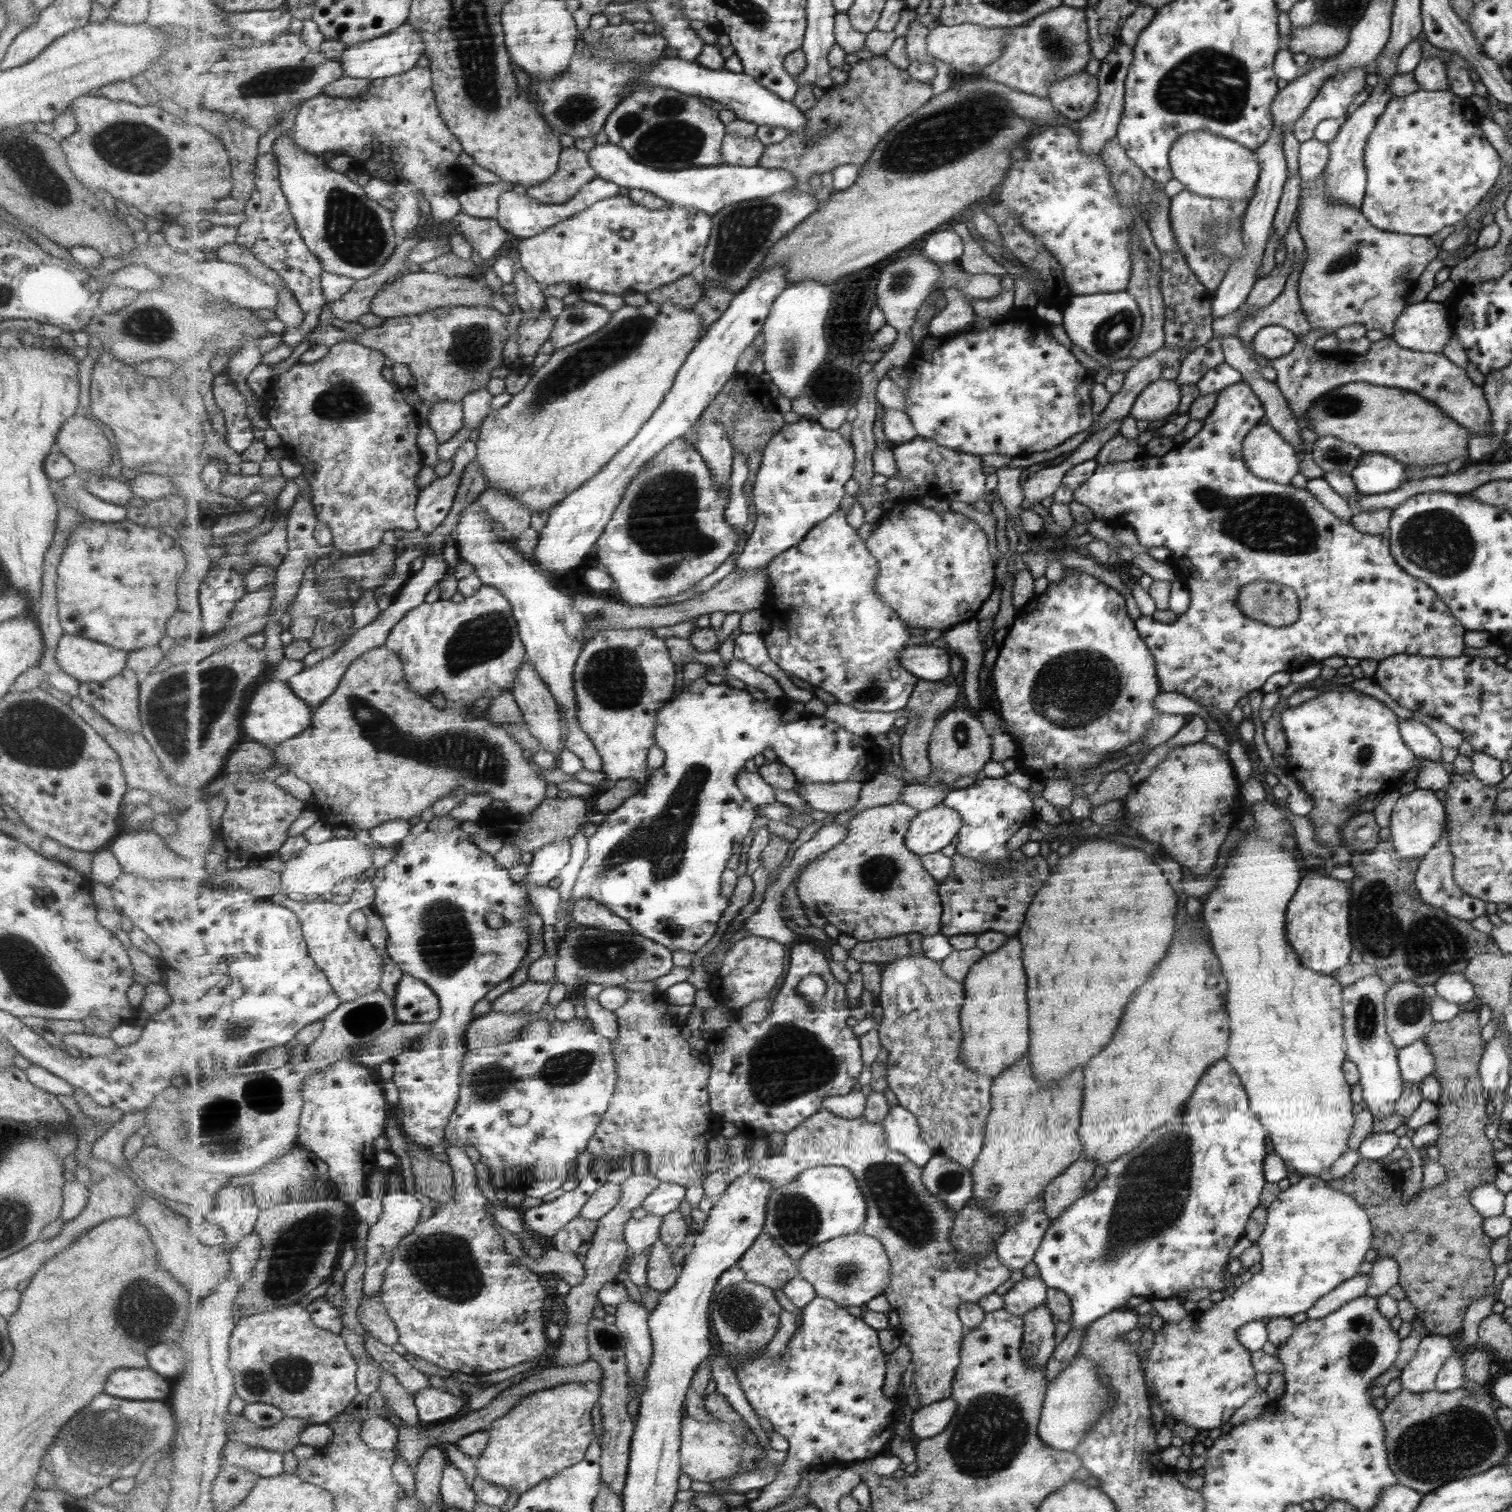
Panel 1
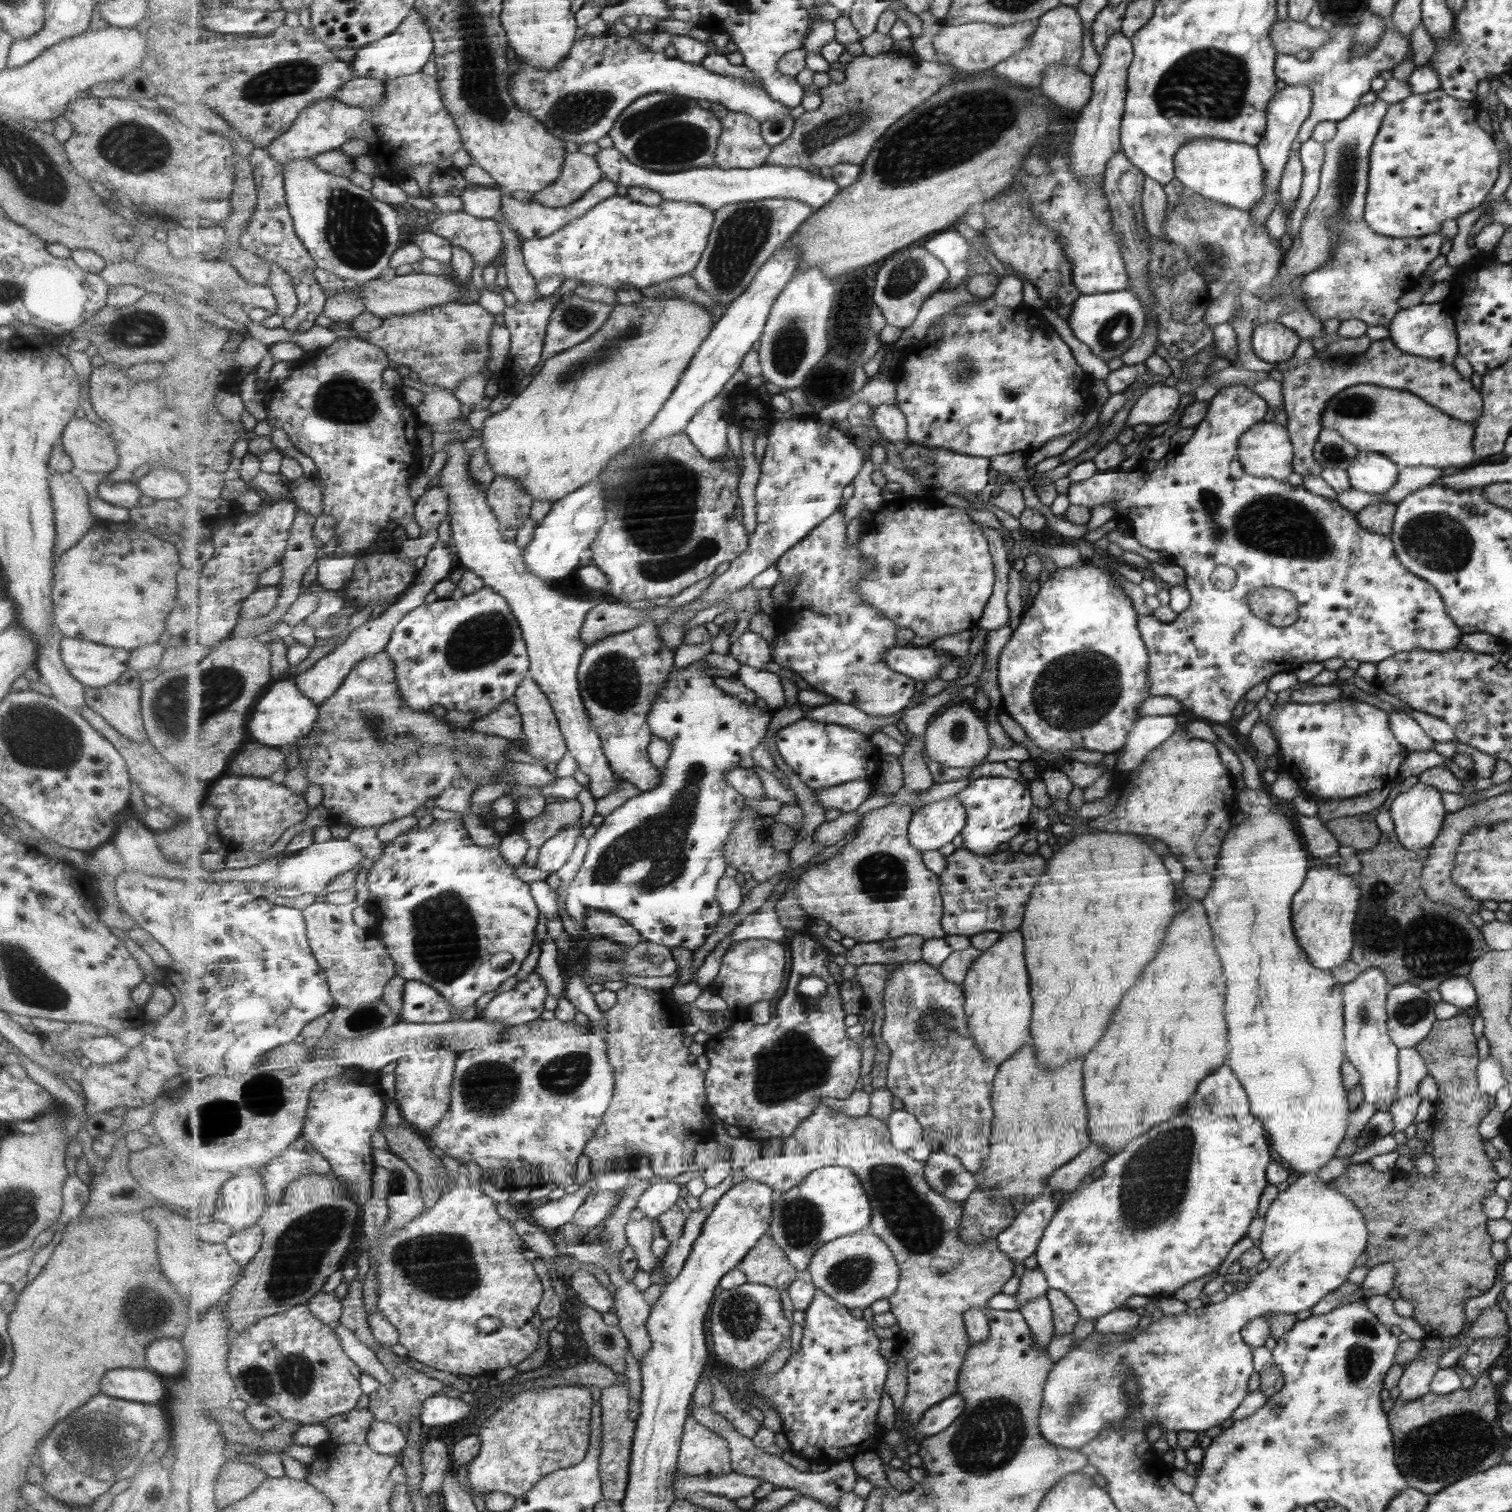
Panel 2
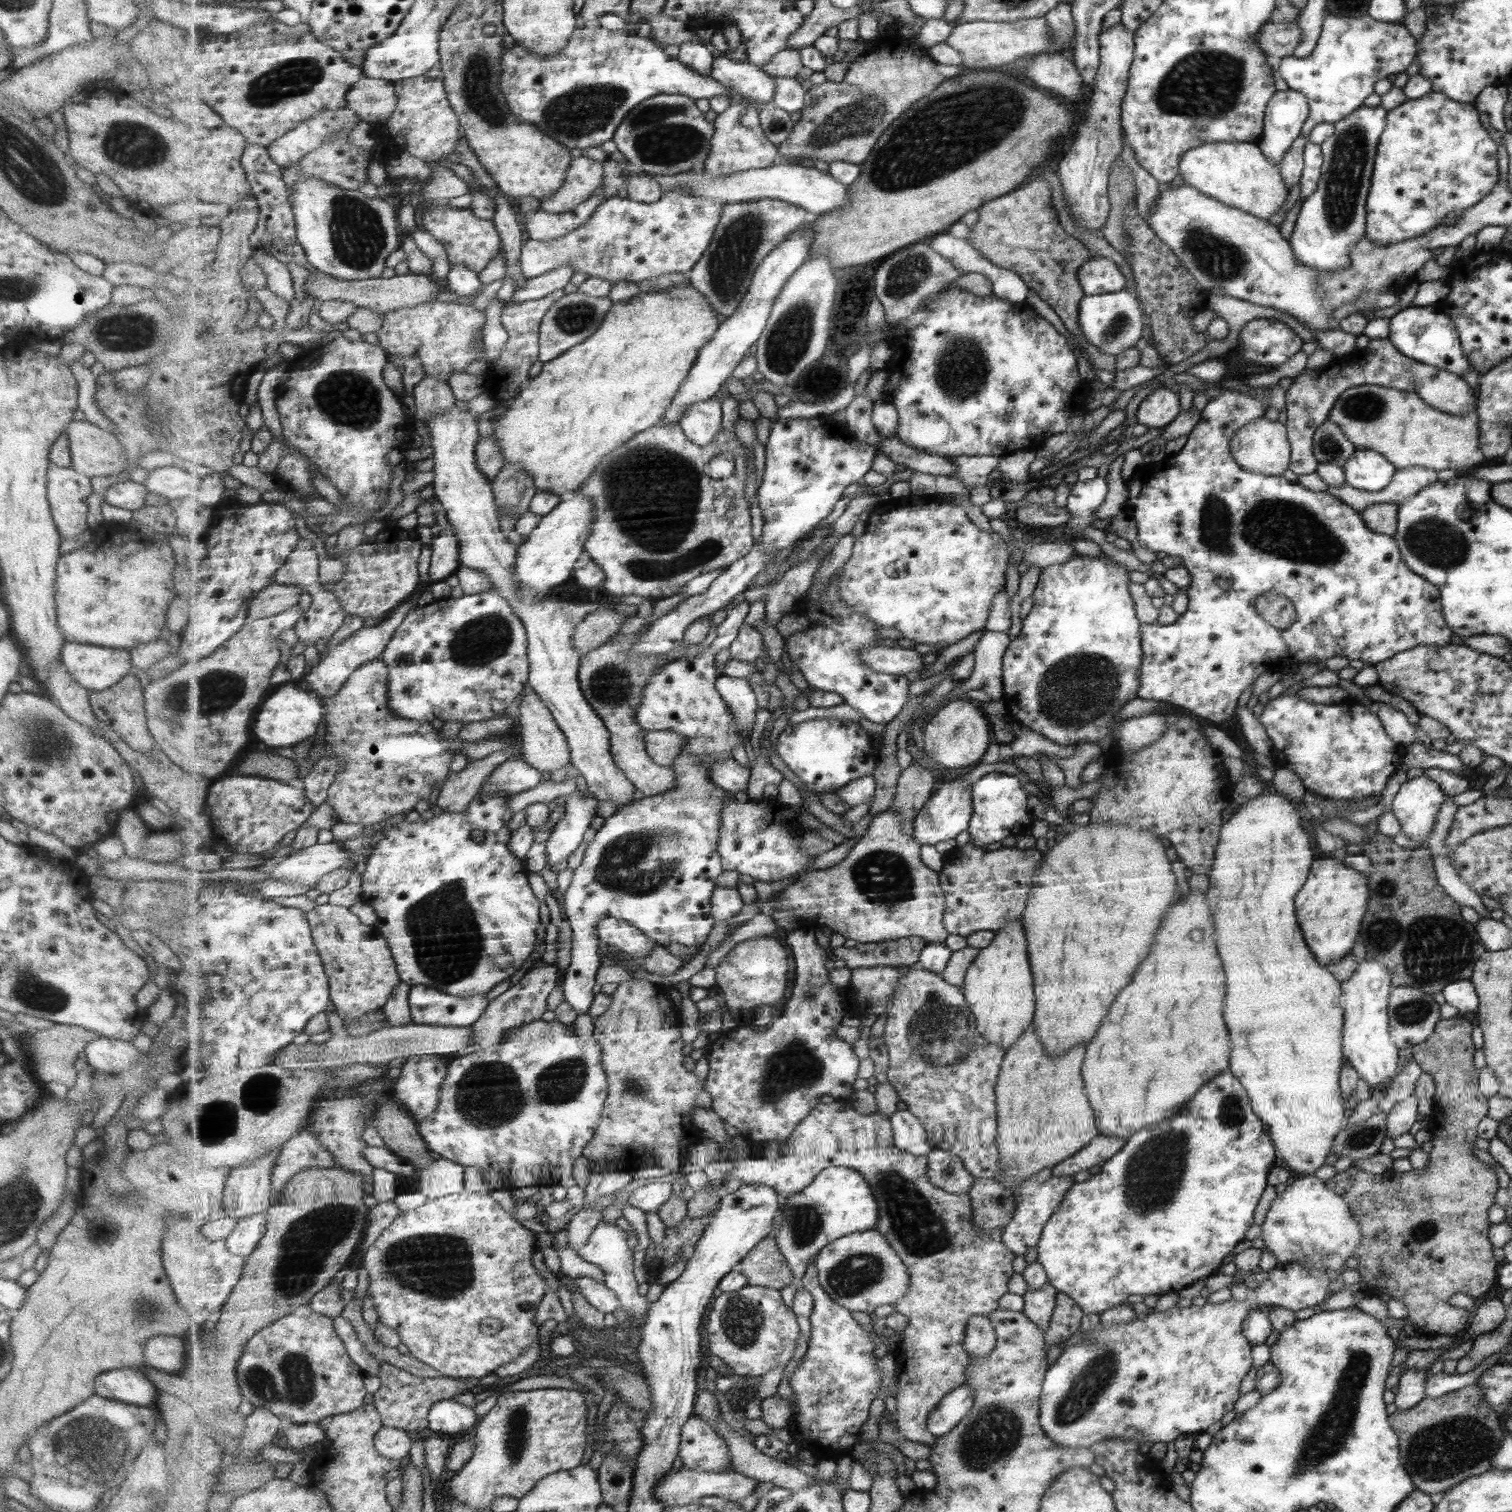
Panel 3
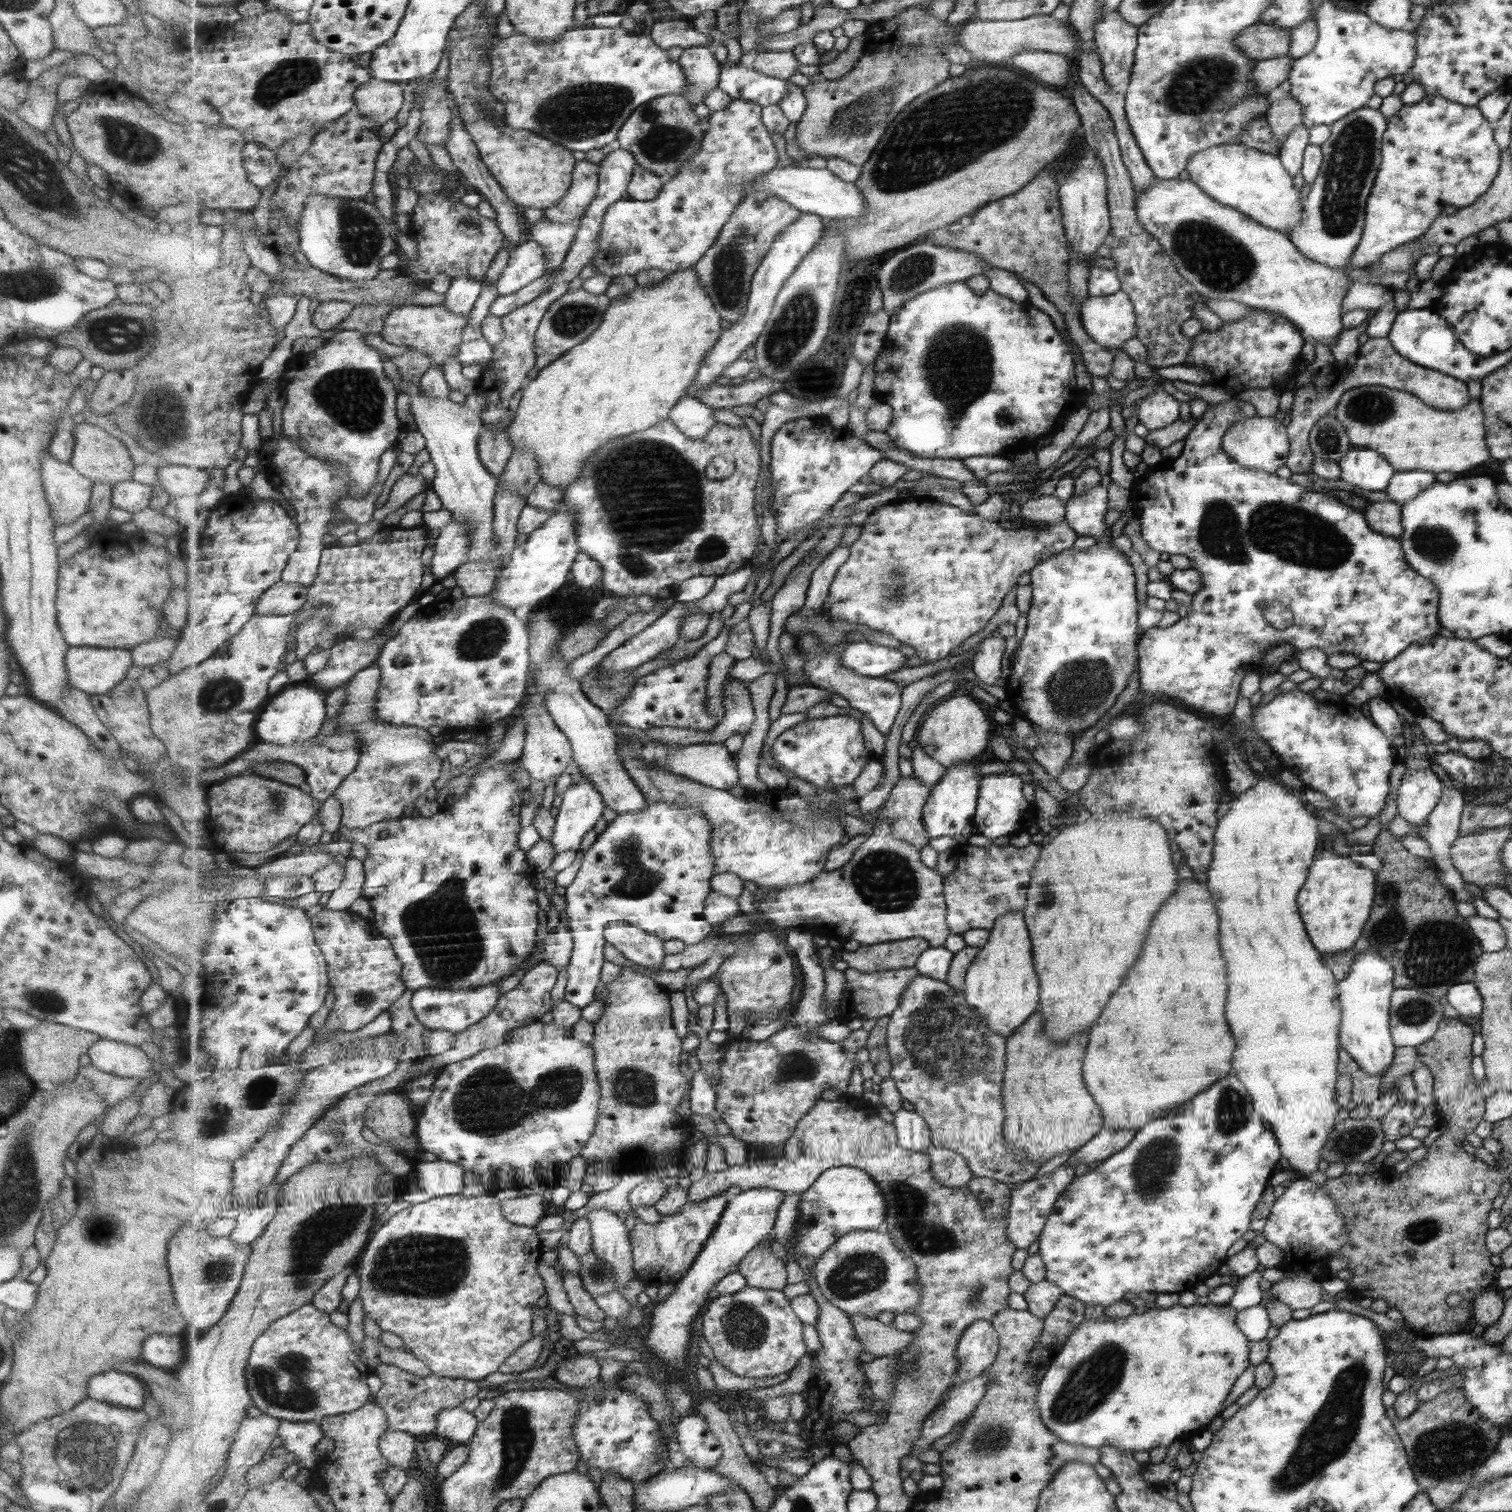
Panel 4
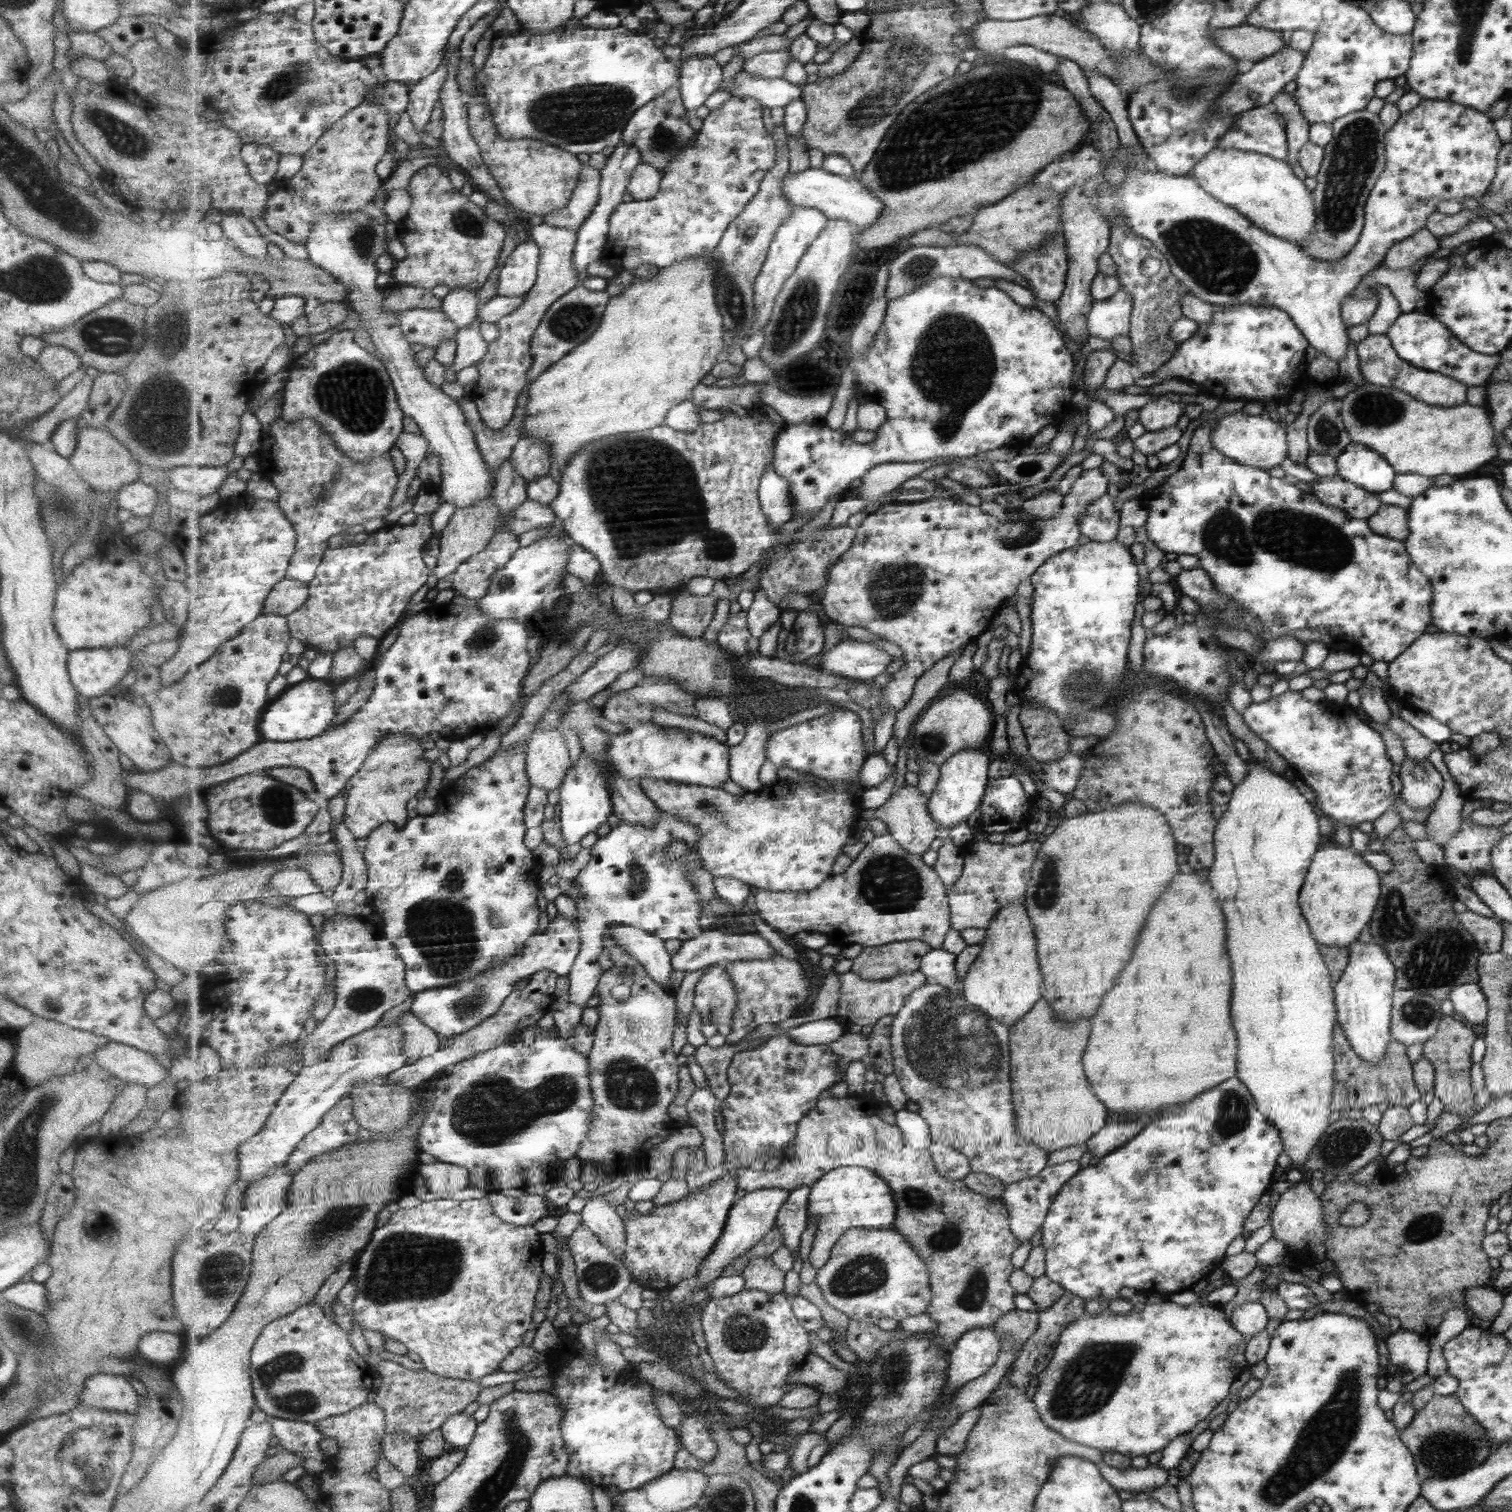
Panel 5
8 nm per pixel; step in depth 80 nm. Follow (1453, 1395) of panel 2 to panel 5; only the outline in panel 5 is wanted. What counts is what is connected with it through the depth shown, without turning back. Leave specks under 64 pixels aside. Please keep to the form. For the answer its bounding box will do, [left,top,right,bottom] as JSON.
[1399,1393,1493,1479]

